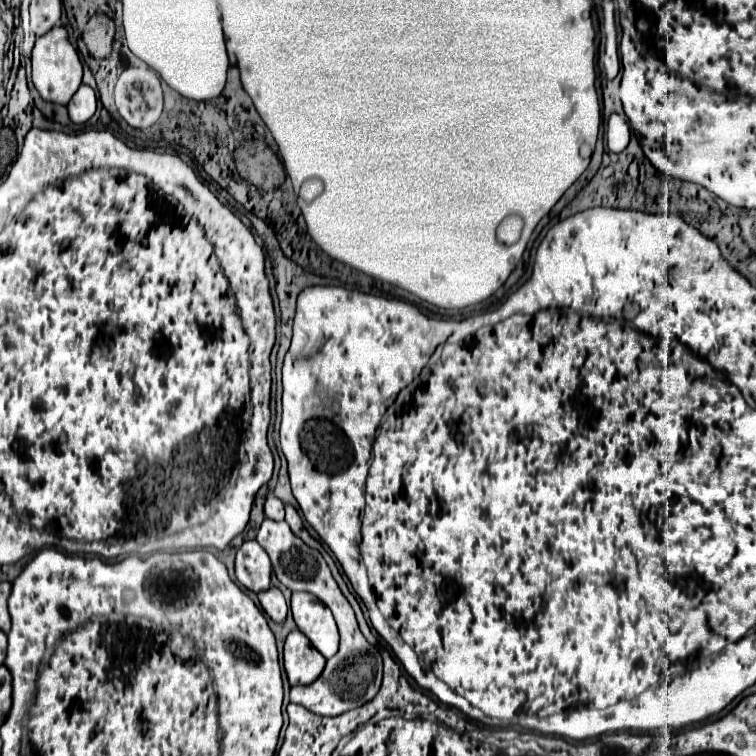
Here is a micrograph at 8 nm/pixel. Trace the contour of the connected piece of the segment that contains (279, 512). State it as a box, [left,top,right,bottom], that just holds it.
[264,494,284,520]

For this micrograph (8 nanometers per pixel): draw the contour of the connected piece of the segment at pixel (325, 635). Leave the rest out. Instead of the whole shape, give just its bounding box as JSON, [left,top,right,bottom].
[292,592,340,658]

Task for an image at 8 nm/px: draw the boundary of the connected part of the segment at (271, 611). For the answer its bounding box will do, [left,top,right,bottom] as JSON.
[258,588,288,624]

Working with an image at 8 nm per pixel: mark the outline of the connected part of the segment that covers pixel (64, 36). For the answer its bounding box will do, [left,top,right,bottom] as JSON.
[32,24,82,104]

